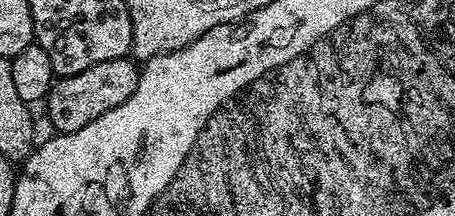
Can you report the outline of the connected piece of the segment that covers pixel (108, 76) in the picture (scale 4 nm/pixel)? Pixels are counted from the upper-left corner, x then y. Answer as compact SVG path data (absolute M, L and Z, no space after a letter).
M133 58L100 61L100 65L92 65L75 75L61 76L50 88L44 100L44 114L52 121L58 133L84 129L88 121L96 121L100 113L108 113L108 109L116 109L116 105L124 105L132 93L136 93L140 67Z

